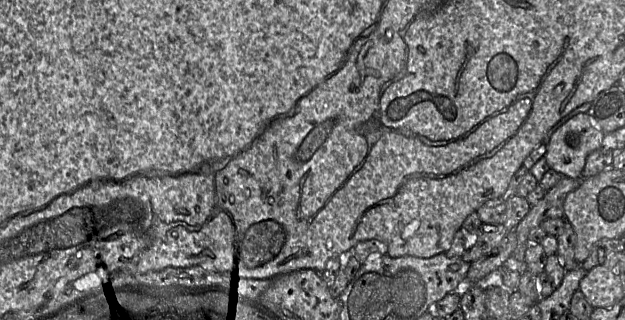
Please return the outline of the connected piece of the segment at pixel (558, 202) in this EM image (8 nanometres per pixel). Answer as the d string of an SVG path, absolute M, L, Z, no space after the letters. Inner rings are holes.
M562 177L554 187L546 191L537 204L531 206L528 214L515 228L517 244L511 256L518 261L525 260L524 252L529 245L528 236L531 230L547 219L564 218L565 199L570 192L579 187L581 180L580 178Z

